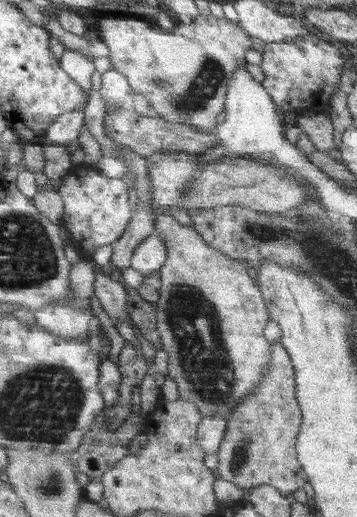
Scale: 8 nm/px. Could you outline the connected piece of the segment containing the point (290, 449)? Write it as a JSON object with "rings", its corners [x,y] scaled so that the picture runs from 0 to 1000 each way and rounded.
{"rings":[[[796,663],[762,665],[762,704],[742,737],[667,783],[613,880],[611,921],[661,936],[686,952],[756,936],[796,957],[824,956],[866,932],[838,880],[838,845],[854,799],[832,762],[832,712]]]}

